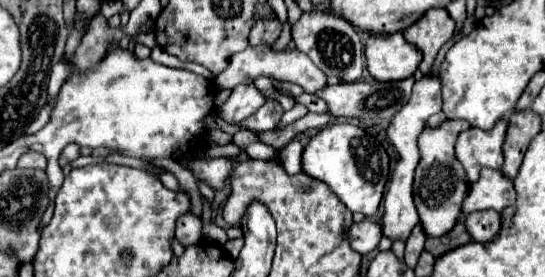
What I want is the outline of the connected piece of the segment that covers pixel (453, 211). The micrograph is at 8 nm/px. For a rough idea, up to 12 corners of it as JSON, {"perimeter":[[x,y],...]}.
{"perimeter":[[464,120],[424,128],[414,204],[428,236],[444,236],[468,194],[454,142]]}

